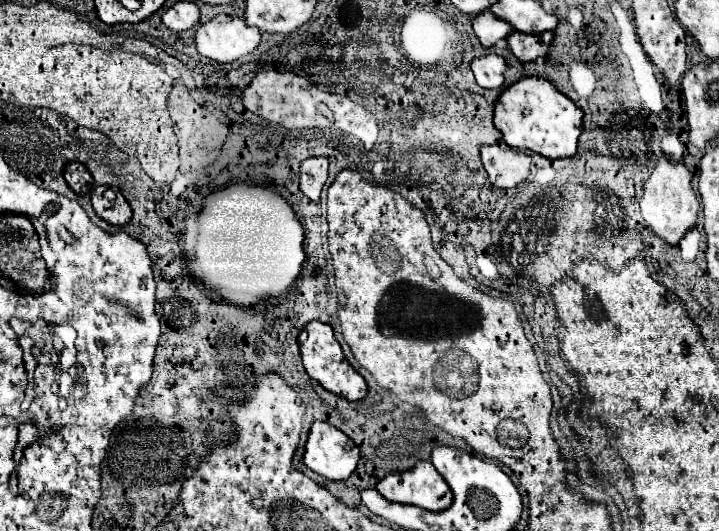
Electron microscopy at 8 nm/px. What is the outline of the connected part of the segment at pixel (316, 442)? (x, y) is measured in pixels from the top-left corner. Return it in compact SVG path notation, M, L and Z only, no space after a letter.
M316 421L308 433L304 465L332 481L348 479L358 465L358 447L332 425Z

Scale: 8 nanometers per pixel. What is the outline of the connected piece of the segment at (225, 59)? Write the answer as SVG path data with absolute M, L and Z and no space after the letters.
M216 15L196 31L196 49L202 57L220 63L232 63L260 45L260 29L248 27L244 19Z

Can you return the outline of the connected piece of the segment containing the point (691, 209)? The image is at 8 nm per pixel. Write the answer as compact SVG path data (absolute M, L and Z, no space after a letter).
M662 155L658 159L650 179L644 185L644 197L640 199L640 211L642 211L642 217L646 219L646 223L658 237L668 241L670 245L676 245L680 241L680 237L696 225L698 209L700 209L700 201L692 187L690 169L684 165L684 161L674 161L666 155Z

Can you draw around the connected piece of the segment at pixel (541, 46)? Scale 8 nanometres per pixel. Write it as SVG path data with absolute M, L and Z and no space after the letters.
M514 31L508 37L512 53L520 61L524 61L524 63L526 61L536 61L538 57L546 57L548 51L550 51L550 47L552 47L552 41L554 41L554 33L552 31L542 33L542 35L530 35L530 33Z

